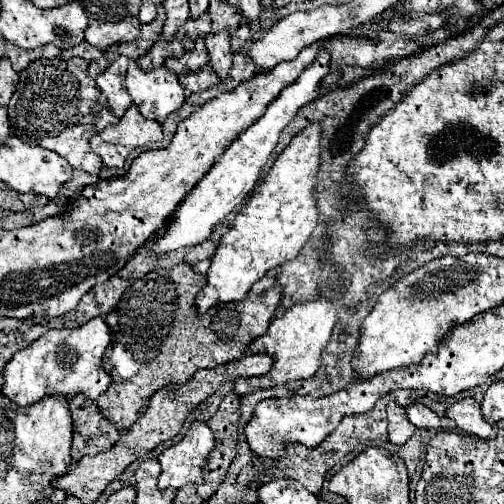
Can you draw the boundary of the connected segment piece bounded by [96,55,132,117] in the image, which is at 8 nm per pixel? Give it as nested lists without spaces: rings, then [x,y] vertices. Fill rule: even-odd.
[[[120,55],[120,57],[116,57],[116,61],[112,61],[108,65],[108,69],[104,73],[100,73],[96,77],[98,87],[108,97],[108,107],[114,111],[116,117],[122,117],[124,111],[132,105],[132,97],[128,95],[128,89],[124,85],[126,67],[128,67],[128,57]]]

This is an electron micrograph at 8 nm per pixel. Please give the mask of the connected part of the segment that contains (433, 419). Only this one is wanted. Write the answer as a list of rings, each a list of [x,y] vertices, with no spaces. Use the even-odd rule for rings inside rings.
[[[412,403],[406,407],[406,415],[412,425],[422,427],[422,429],[446,429],[452,431],[456,425],[448,417],[436,415],[432,409],[428,409],[422,403]]]

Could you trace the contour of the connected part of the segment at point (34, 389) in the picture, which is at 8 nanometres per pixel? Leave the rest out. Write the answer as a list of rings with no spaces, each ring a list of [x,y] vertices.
[[[94,317],[76,329],[52,329],[6,363],[2,393],[20,407],[32,405],[46,395],[72,397],[84,393],[90,399],[98,399],[112,381],[112,375],[102,367],[102,357],[110,341],[110,327],[102,317]]]

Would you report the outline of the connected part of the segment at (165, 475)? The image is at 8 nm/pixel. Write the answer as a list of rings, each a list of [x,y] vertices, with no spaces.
[[[192,421],[184,439],[158,455],[162,473],[158,477],[158,487],[180,489],[188,481],[202,481],[202,463],[214,449],[214,435],[210,427],[202,421]]]

